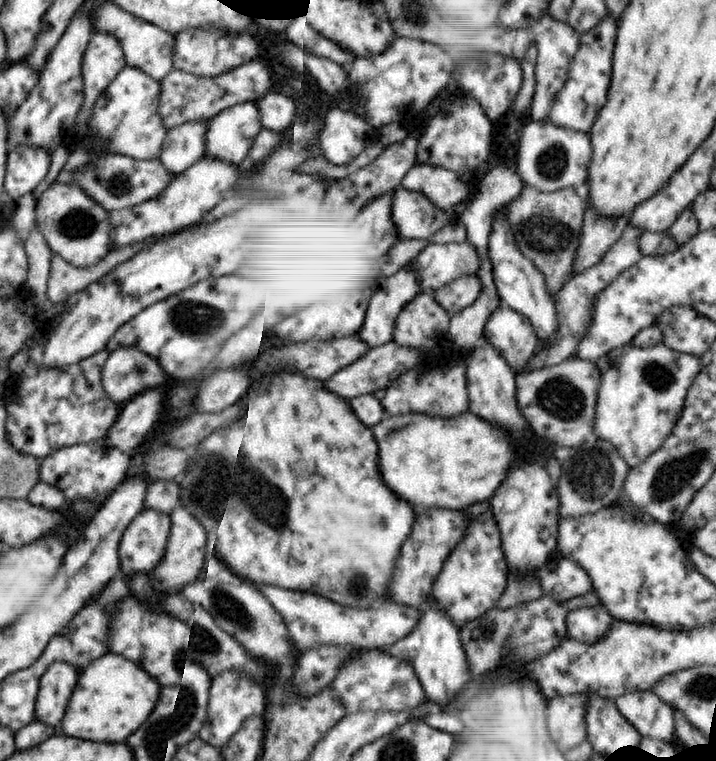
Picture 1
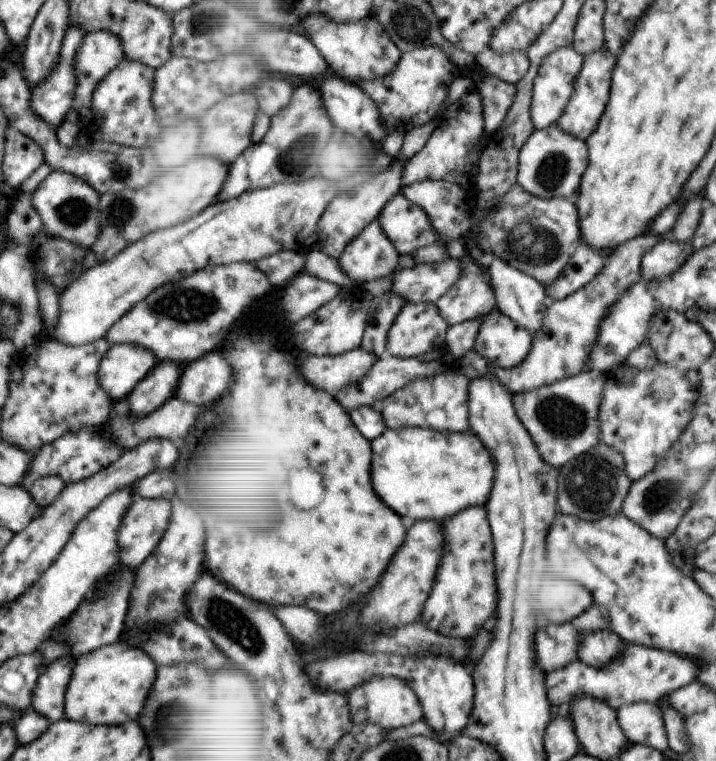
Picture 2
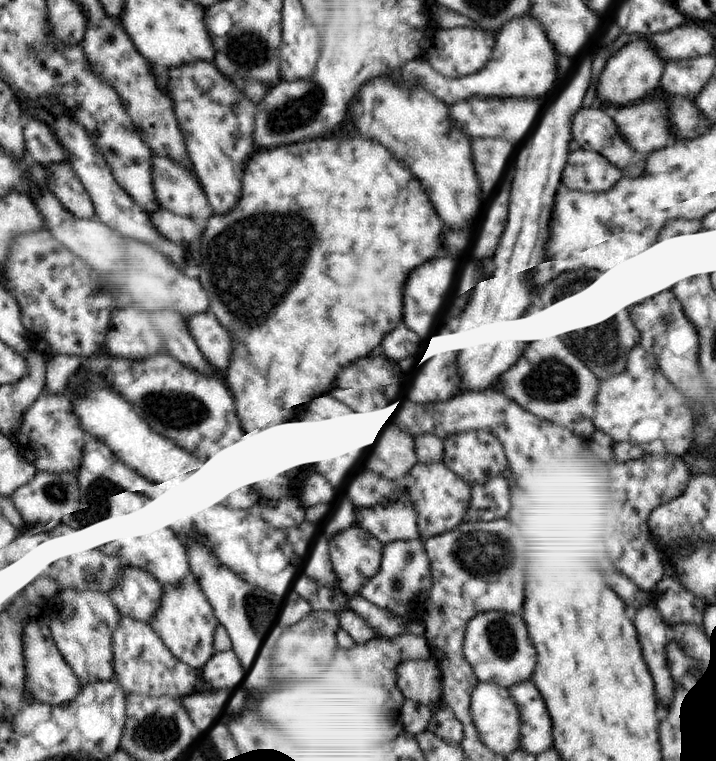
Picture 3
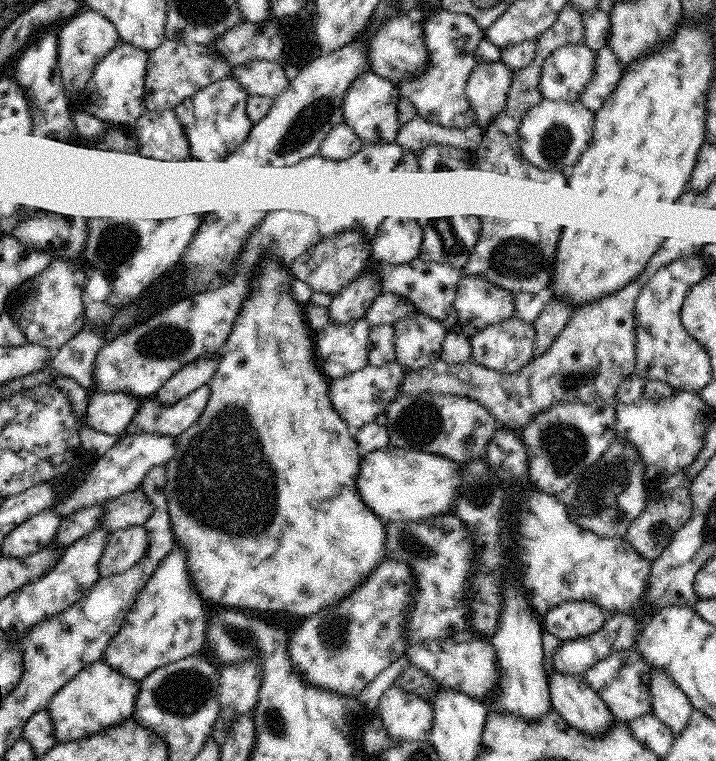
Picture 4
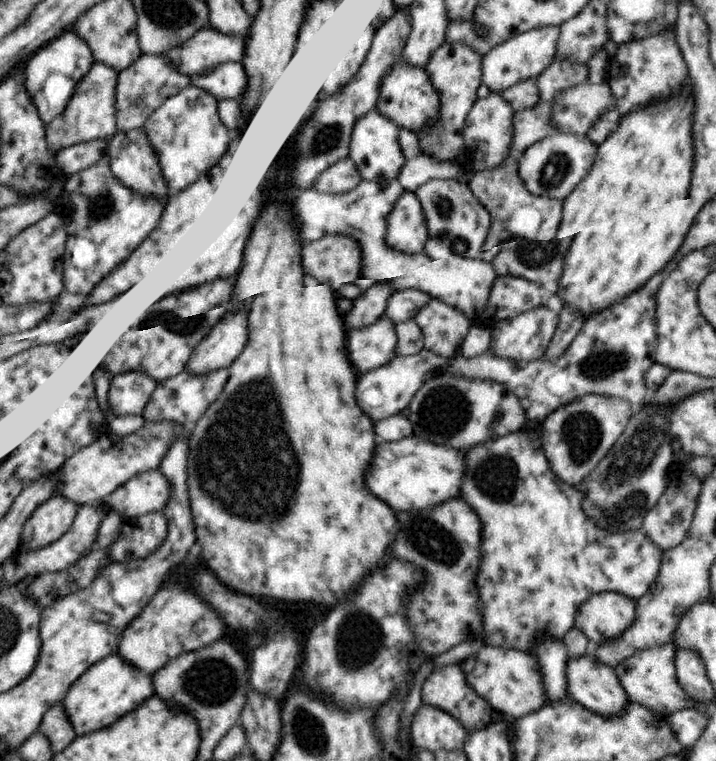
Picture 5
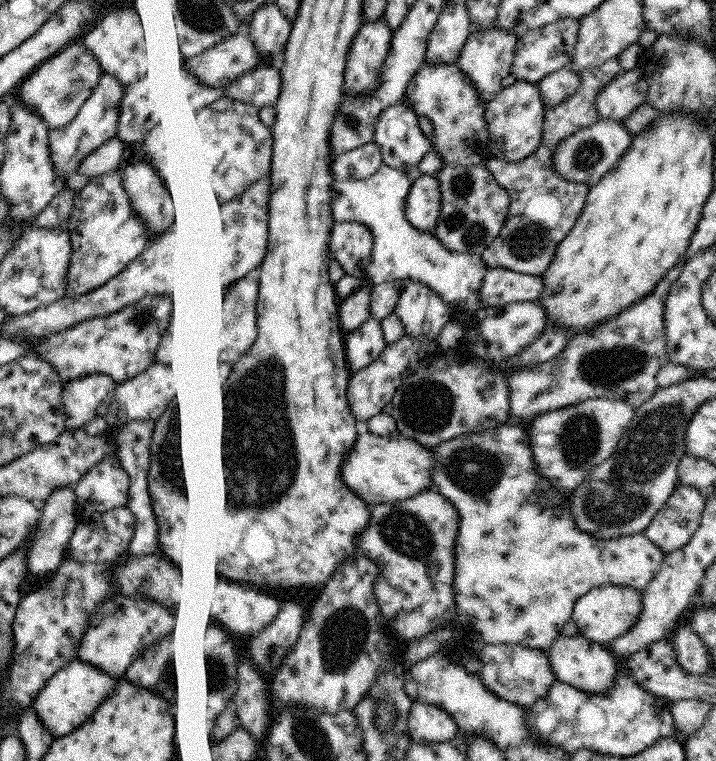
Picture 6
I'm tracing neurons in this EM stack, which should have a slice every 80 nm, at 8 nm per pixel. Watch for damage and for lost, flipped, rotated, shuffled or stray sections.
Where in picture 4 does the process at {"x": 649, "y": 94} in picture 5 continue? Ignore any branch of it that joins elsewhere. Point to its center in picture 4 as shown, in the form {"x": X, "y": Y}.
{"x": 637, "y": 28}

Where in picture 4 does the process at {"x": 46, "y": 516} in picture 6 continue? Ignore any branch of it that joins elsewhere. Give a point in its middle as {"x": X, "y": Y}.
{"x": 6, "y": 576}

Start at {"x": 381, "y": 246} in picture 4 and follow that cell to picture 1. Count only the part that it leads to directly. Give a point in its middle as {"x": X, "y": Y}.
{"x": 415, "y": 217}

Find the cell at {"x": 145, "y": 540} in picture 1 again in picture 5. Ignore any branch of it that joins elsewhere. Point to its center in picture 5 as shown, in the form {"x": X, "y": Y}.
{"x": 138, "y": 541}

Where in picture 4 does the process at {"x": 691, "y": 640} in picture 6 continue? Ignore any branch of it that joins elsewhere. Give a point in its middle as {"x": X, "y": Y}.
{"x": 672, "y": 705}

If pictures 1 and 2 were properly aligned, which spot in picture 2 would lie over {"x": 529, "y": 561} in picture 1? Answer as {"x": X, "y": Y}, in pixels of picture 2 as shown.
{"x": 526, "y": 574}

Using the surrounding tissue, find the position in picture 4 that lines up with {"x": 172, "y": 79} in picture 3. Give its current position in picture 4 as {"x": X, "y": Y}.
{"x": 114, "y": 651}

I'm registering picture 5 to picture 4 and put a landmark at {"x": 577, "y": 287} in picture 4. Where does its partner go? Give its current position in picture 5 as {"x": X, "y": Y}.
{"x": 596, "y": 276}

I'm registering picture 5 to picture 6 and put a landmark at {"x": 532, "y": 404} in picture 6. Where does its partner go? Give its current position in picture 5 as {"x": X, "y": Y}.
{"x": 544, "y": 406}

